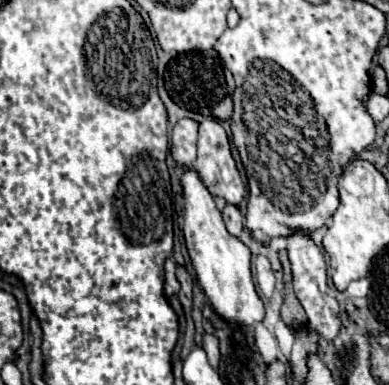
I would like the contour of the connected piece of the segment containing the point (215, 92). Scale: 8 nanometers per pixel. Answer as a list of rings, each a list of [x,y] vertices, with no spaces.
[[[214,49],[182,53],[170,59],[164,73],[164,83],[172,101],[188,111],[196,111],[202,113],[204,117],[216,117],[222,121],[228,121],[232,117],[232,97],[226,87],[222,63]]]

